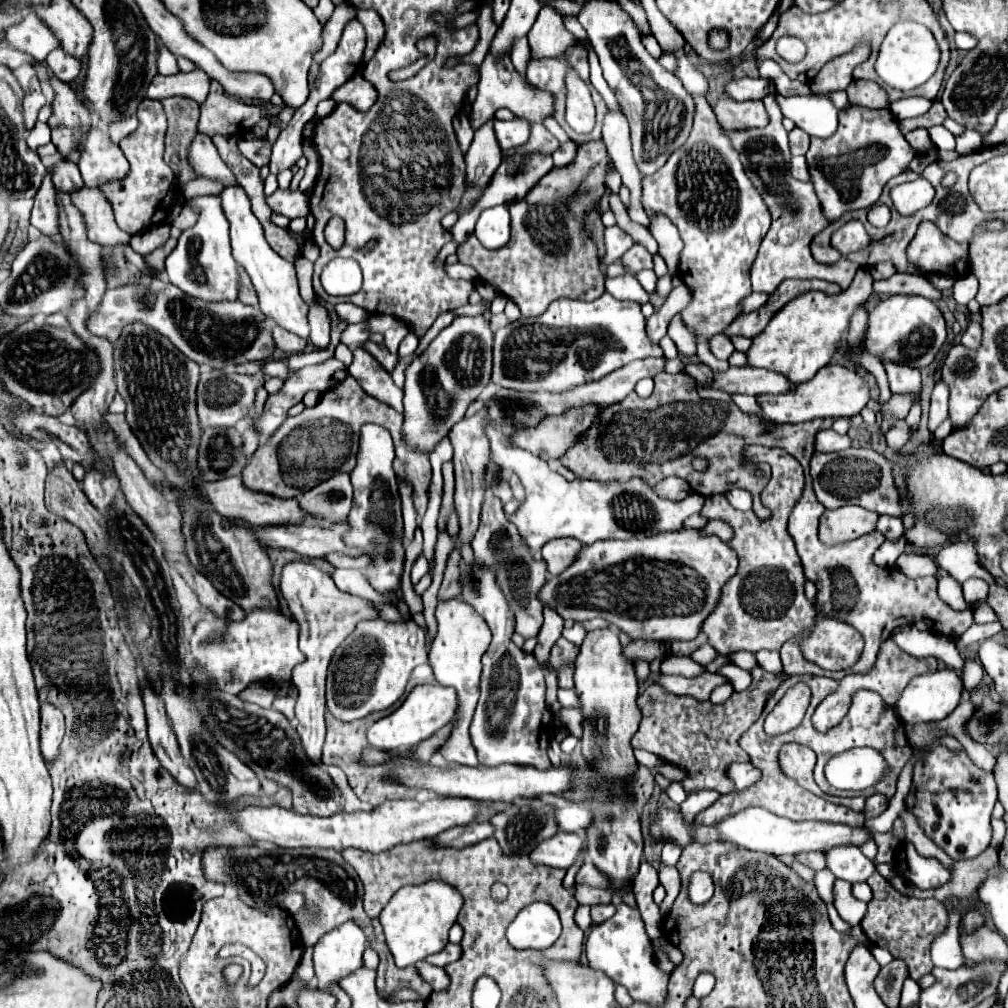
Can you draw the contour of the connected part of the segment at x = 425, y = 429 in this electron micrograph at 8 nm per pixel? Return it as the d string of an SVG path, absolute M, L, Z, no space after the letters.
M459 316L415 358L405 370L405 440L431 452L433 446L449 434L451 426L465 416L467 406L481 394L491 378L491 324L483 316Z

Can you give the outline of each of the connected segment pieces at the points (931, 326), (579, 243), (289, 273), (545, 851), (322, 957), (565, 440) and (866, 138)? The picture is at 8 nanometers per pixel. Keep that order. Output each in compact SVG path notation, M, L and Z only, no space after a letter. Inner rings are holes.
M895 294L873 306L869 312L869 328L865 346L877 358L889 358L915 368L925 368L933 362L947 338L945 318L931 300L917 294Z
M585 142L579 146L577 156L567 166L553 166L551 172L547 172L529 192L523 200L515 200L509 204L511 212L511 232L513 240L499 248L499 250L487 250L481 246L481 242L475 236L469 236L465 244L457 248L457 256L461 264L473 266L484 283L491 284L495 290L505 294L509 300L513 300L525 318L539 316L547 310L547 306L557 298L573 298L573 300L595 300L605 292L605 276L597 262L597 246L595 240L589 236L585 228L585 220L589 214L599 212L599 200L607 192L605 178L611 172L613 162L607 154L605 142Z
M223 184L221 190L221 200L223 200L223 212L231 224L231 248L233 248L233 258L237 264L245 268L249 274L257 296L259 296L259 306L261 312L271 316L281 328L301 336L309 338L309 326L307 326L307 304L299 296L299 286L297 286L297 276L295 276L295 266L287 260L283 260L265 240L263 226L257 220L257 216L251 210L251 202L241 186L235 184Z
M557 832L553 838L541 842L531 852L531 860L547 864L547 866L569 868L577 862L577 858L583 850L587 850L587 838L585 836Z
M343 922L319 938L313 950L315 976L319 988L327 990L339 978L361 968L361 958L367 948L367 938L355 922Z
M597 406L573 408L567 414L545 418L537 428L513 432L511 442L543 460L555 460L577 440L577 434L591 426L597 412Z
M849 106L839 112L839 128L829 138L811 138L811 148L807 152L807 166L815 194L823 206L823 216L829 222L839 220L845 212L871 208L887 180L905 172L909 162L915 158L915 150L905 140L899 130L899 122L891 110L867 110L863 106ZM839 170L839 182L833 180L833 172ZM847 170L859 170L853 182L847 182Z

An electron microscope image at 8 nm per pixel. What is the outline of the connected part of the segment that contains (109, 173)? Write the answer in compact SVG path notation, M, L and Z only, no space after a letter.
M91 128L77 148L79 170L83 172L83 182L89 188L97 188L105 182L115 182L123 178L129 170L129 162L121 148L111 140L107 132Z

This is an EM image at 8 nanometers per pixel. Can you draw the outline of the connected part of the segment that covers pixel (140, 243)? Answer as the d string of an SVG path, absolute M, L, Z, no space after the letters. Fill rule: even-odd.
M153 224L147 230L135 234L129 242L129 246L139 252L141 256L153 252L155 248L159 248L165 240L169 238L169 224Z

